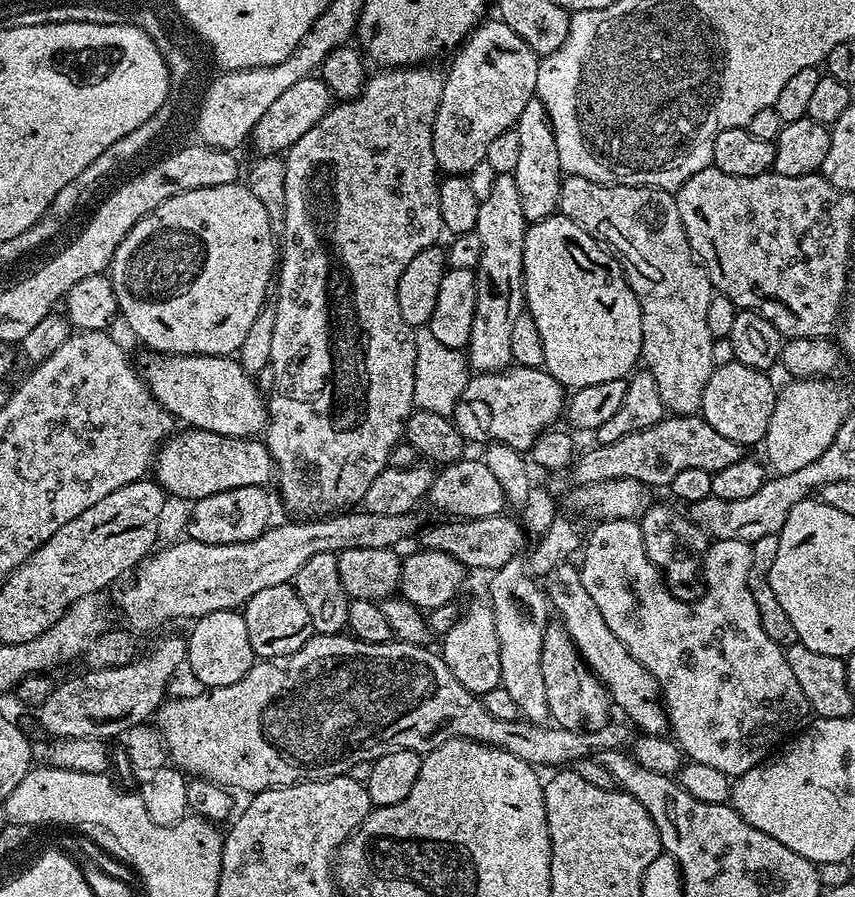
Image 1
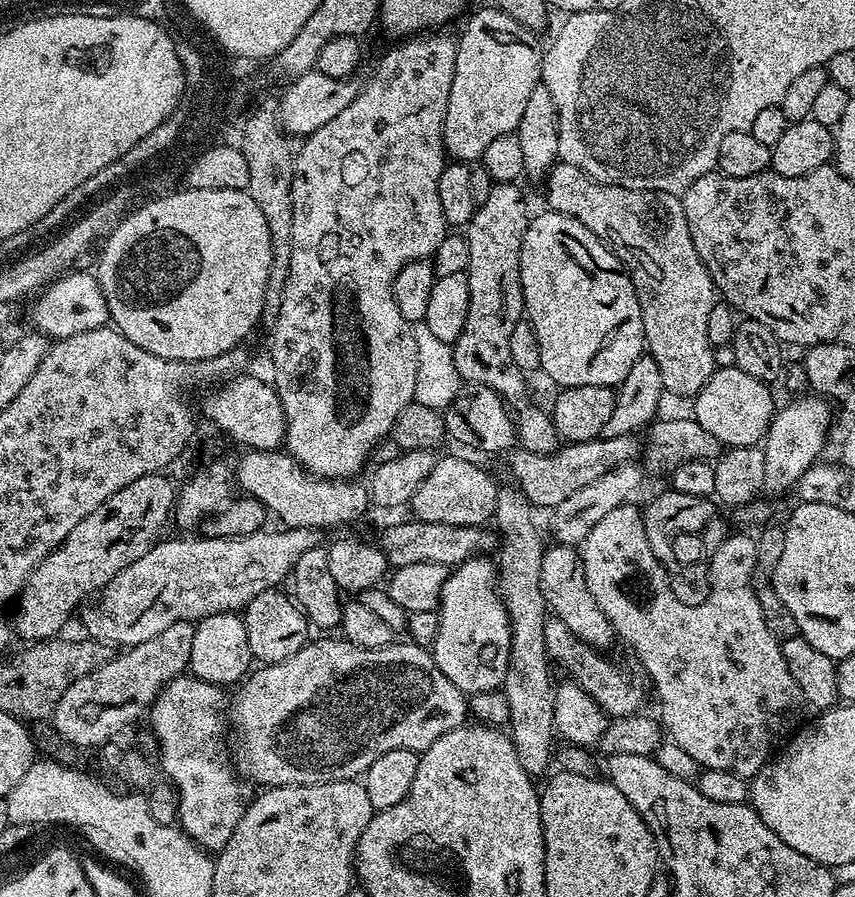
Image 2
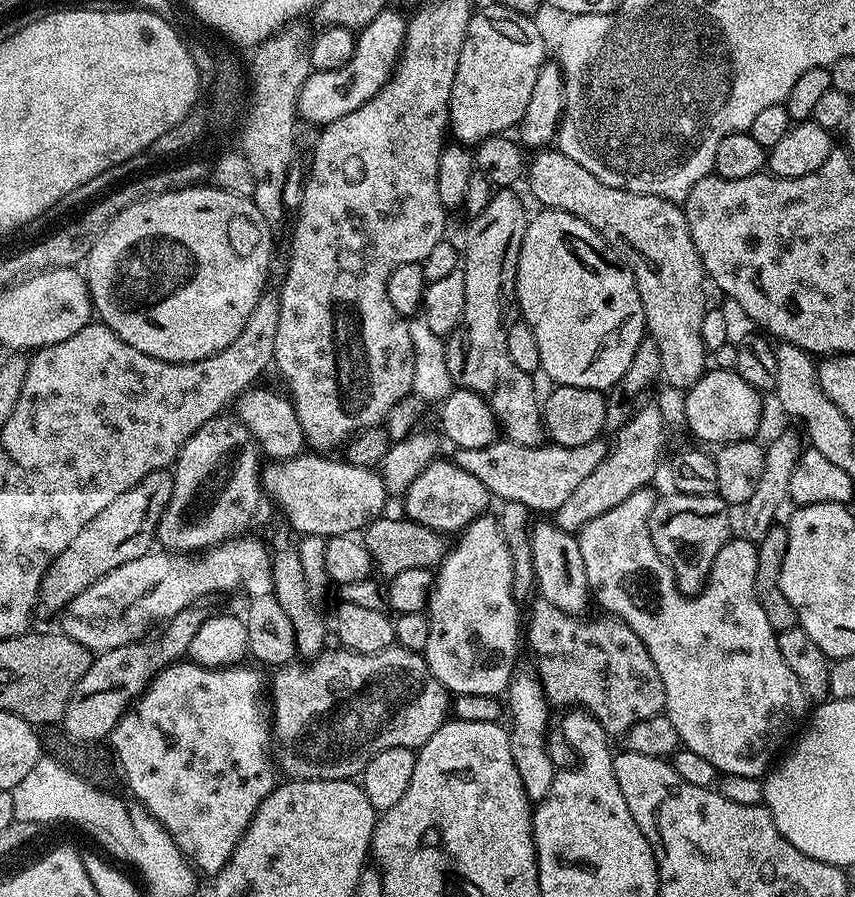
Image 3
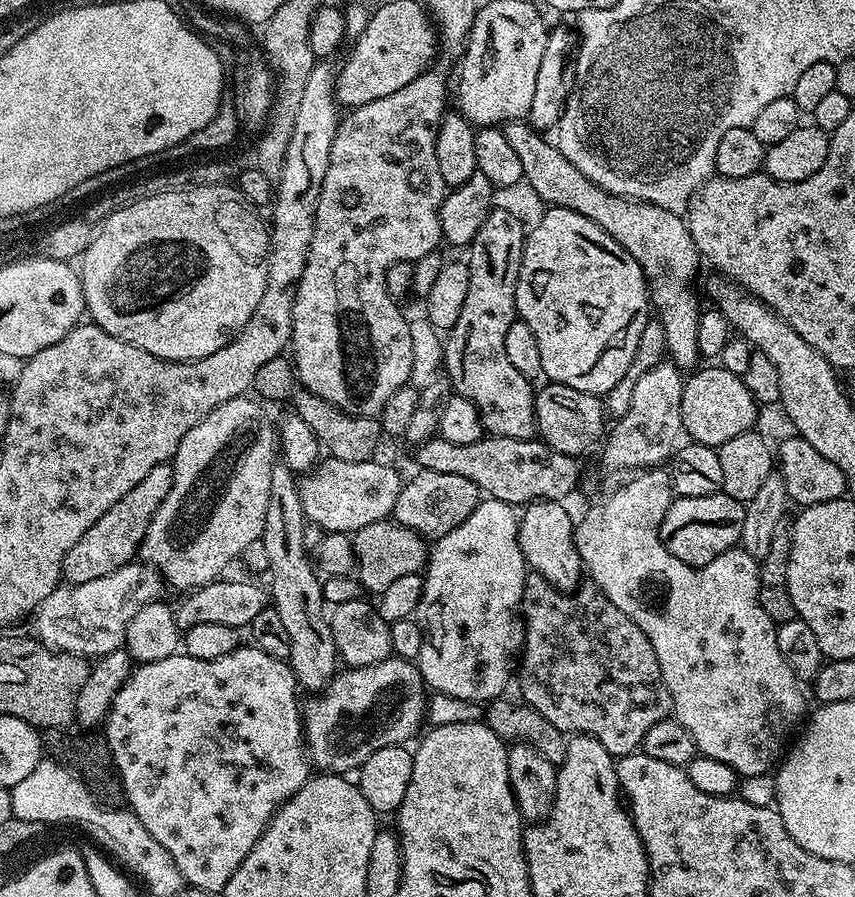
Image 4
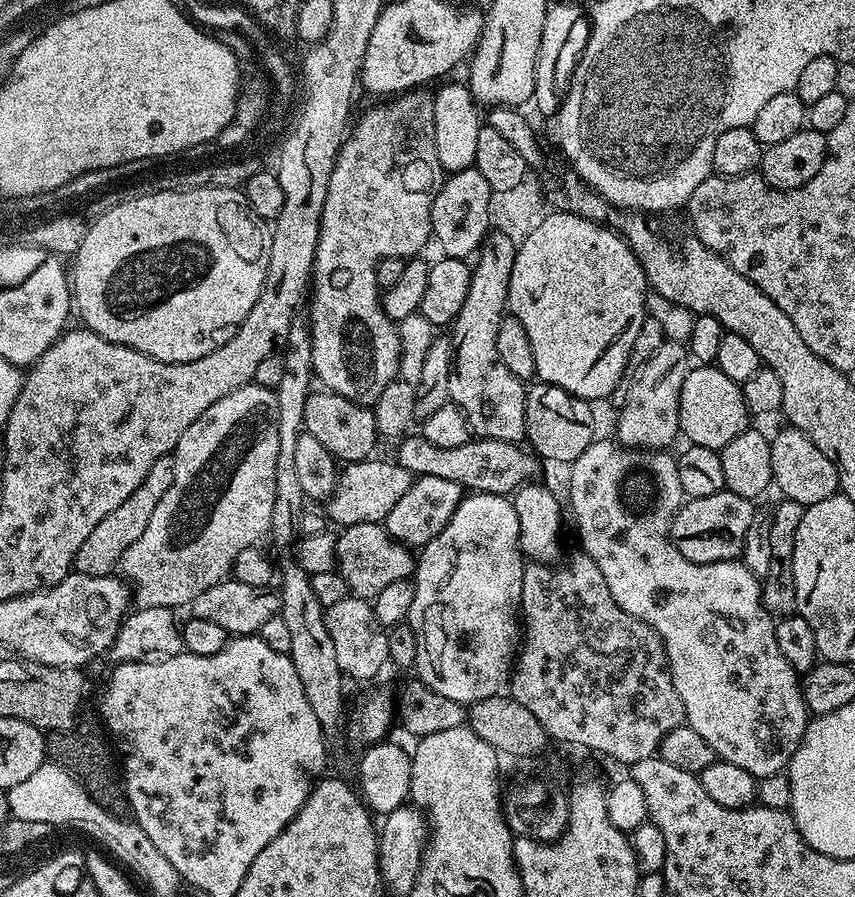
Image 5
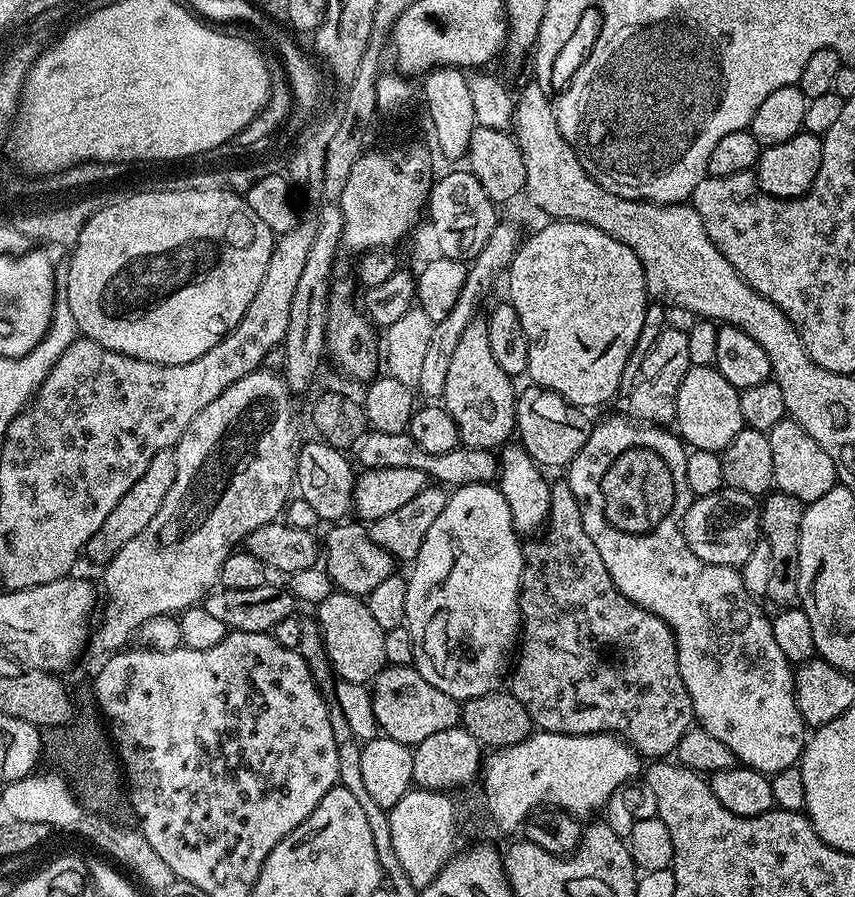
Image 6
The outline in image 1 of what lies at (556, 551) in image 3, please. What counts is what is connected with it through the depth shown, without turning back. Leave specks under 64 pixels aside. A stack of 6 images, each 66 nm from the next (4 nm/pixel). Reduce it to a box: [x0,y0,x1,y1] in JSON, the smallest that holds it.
[546,562,670,735]

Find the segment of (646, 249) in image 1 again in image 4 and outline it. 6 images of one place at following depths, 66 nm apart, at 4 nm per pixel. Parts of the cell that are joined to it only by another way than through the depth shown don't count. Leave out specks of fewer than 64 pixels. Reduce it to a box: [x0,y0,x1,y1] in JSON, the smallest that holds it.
[502,120,702,370]

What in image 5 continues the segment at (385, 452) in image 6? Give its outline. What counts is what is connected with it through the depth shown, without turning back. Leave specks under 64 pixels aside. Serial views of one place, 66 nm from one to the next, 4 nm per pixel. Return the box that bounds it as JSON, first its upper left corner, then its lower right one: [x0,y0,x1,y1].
[394,434,542,496]

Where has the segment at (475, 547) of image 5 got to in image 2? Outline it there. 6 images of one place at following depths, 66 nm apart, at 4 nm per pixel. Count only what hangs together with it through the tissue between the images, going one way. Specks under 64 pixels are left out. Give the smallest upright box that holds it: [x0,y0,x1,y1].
[430,558,512,694]

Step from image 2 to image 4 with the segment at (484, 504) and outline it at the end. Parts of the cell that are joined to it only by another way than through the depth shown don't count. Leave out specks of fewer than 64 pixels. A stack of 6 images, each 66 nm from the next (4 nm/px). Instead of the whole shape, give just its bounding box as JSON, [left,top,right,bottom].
[391,470,482,542]

